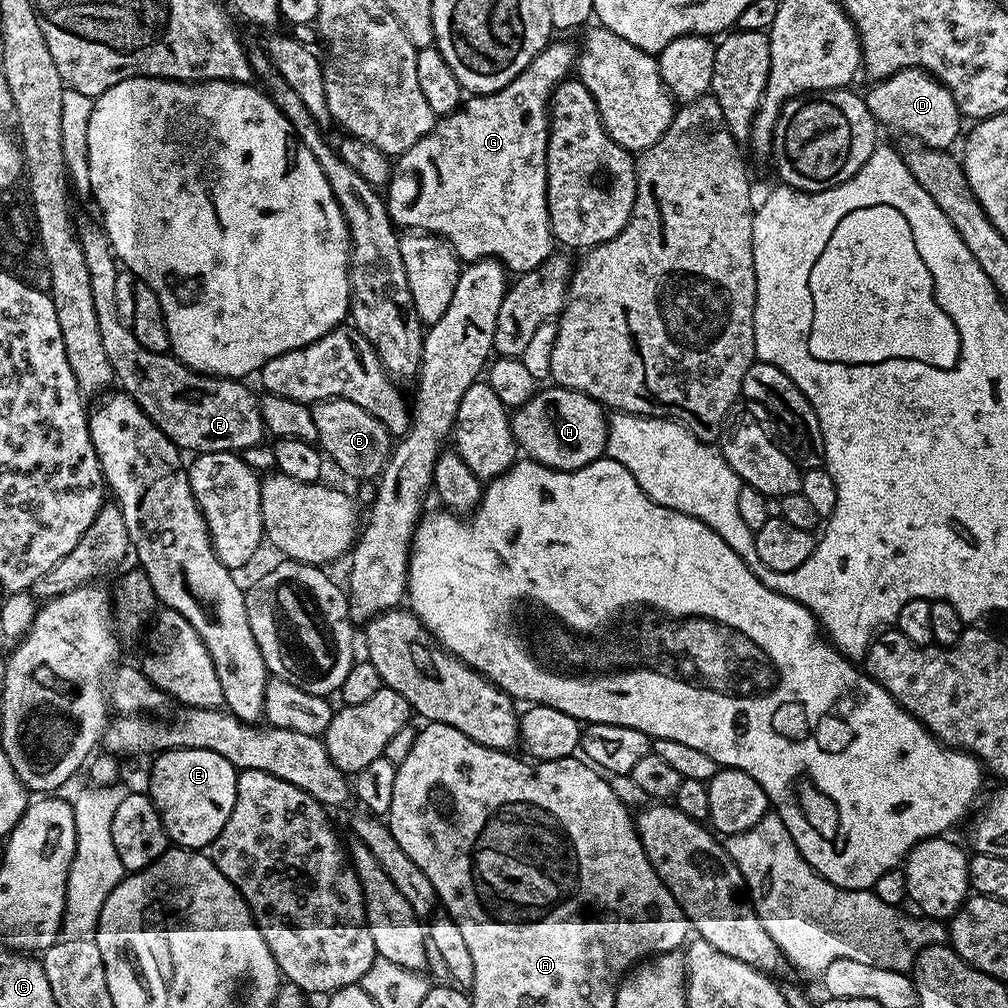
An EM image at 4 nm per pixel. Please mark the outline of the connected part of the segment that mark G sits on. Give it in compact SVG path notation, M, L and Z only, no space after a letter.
M560 38L560 41L558 40L549 43L547 48L542 49L532 59L530 66L526 66L526 70L522 70L522 74L518 74L506 86L502 86L502 90L469 95L460 107L455 108L450 115L439 117L435 126L422 138L418 138L418 142L414 142L414 146L410 146L410 150L406 150L401 156L395 157L392 165L392 176L386 185L386 203L390 218L397 229L428 232L432 236L441 236L453 248L461 261L499 260L505 269L512 274L533 272L547 256L553 255L554 237L548 217L548 106L555 88L563 80L569 79L578 55L577 49L573 45L571 48L564 41L567 39Z

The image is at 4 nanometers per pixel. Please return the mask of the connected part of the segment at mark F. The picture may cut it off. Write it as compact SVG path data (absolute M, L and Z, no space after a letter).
M99 223L79 225L79 238L82 252L86 256L87 269L90 270L91 293L94 294L95 313L98 316L99 333L102 334L103 349L112 367L112 375L119 387L135 400L144 413L170 437L177 448L189 453L202 452L235 452L243 453L243 448L252 448L260 439L265 439L264 423L260 413L260 402L257 393L247 388L247 383L240 380L225 380L218 376L205 376L185 366L181 360L168 352L146 350L138 338L134 338L131 327L122 325L118 319L115 304L114 282L118 282L118 261L108 242L108 235Z

